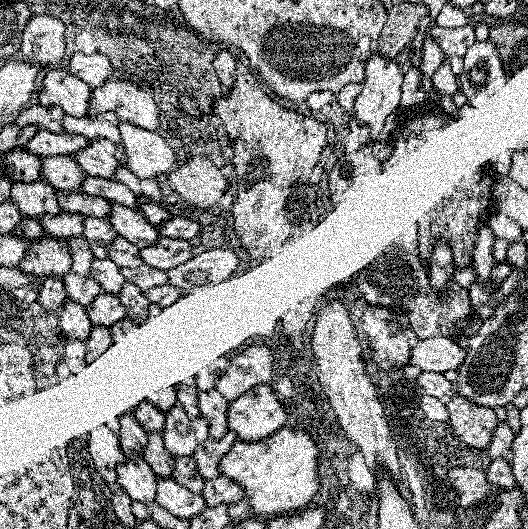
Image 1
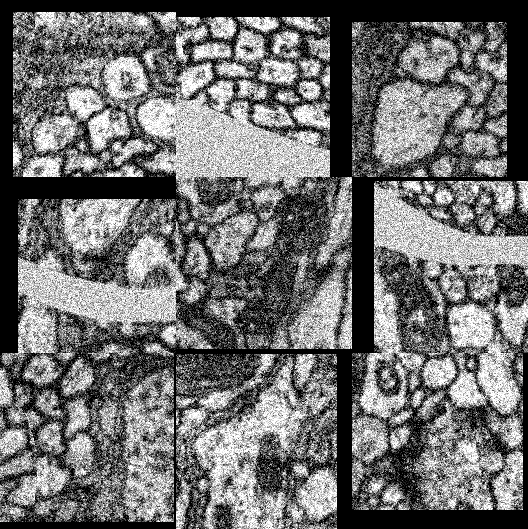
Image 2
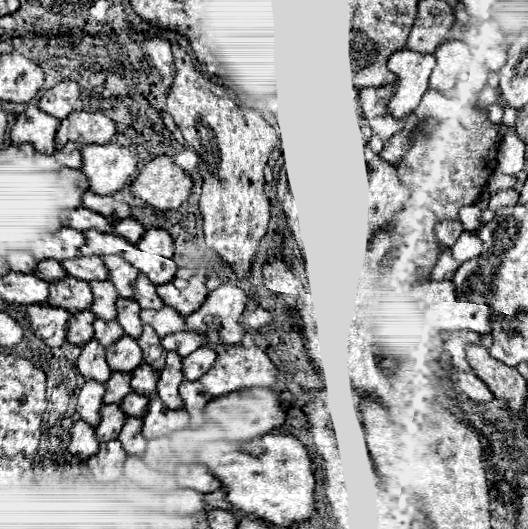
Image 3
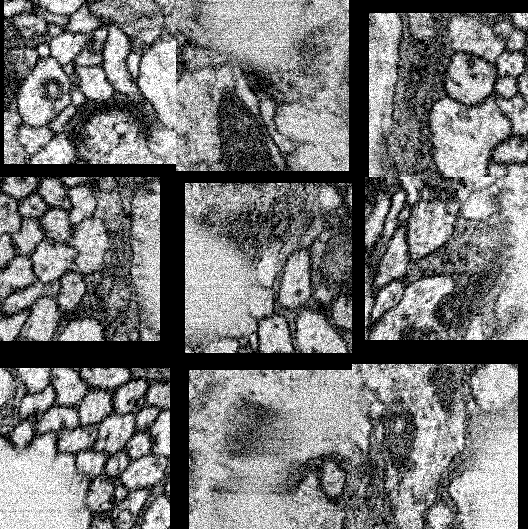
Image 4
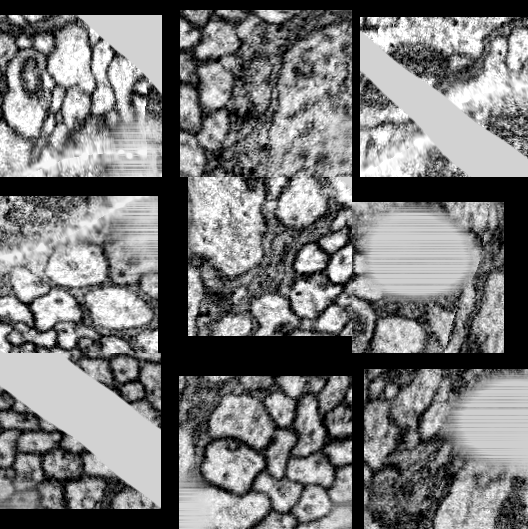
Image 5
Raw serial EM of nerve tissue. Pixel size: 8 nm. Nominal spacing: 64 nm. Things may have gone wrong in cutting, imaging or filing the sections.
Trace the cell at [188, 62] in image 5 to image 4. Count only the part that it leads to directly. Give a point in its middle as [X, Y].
[51, 191]

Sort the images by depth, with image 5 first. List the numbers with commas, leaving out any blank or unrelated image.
5, 3, 2, 1, 4

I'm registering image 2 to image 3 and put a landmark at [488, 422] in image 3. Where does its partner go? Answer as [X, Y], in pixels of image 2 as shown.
[252, 264]

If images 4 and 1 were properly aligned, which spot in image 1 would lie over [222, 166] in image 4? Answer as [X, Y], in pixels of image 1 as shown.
[508, 389]

